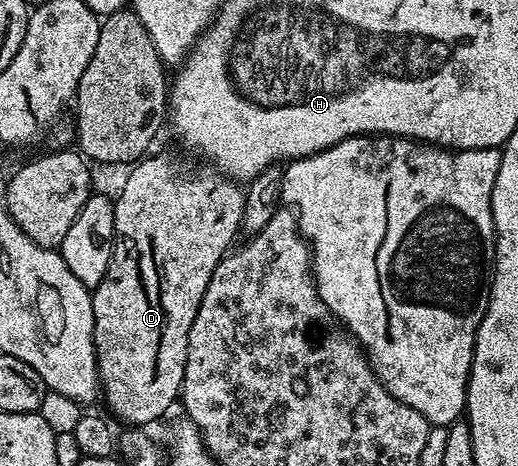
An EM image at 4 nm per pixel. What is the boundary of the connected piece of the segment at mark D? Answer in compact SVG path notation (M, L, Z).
M145 156L135 162L127 170L128 178L124 181L124 190L114 197L114 231L116 236L112 247L112 258L108 264L106 275L102 283L91 290L92 306L94 307L94 347L96 348L96 362L100 372L100 388L102 401L112 408L113 418L121 417L132 427L148 427L151 421L156 421L172 404L177 404L182 393L184 383L184 368L186 367L186 351L188 350L188 336L190 327L194 323L194 315L198 315L198 307L202 303L202 295L206 295L206 287L210 283L210 275L214 275L214 267L218 267L220 260L233 248L236 233L241 230L242 211L244 210L245 190L231 177L212 167L204 167L201 173L192 169L183 169L176 161L168 157Z

